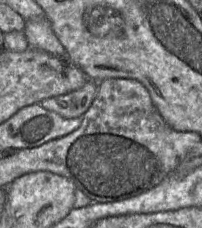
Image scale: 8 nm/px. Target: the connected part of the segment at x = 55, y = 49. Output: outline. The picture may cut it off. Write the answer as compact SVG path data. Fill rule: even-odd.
M45 16L27 20L24 34L28 41L28 48L43 50L56 57L66 57L63 45Z

